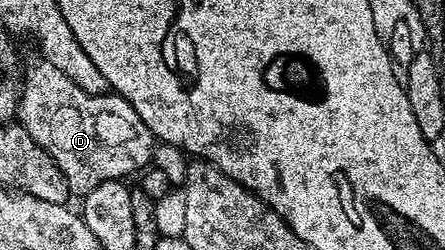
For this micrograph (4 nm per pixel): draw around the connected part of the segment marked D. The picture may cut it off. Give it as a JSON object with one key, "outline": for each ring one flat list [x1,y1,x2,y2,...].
{"outline":[[40,59,38,63,28,72,26,69,25,91,19,97,17,112,29,135,39,141,41,150,45,150,61,170,72,197,88,196,94,188,101,186,101,182,123,180,130,172,138,173,152,163,157,147,155,135,149,126,145,126,145,122,141,122,141,114,133,110,124,96,94,96,65,78,65,74,61,74,61,70,57,70,48,60]]}

